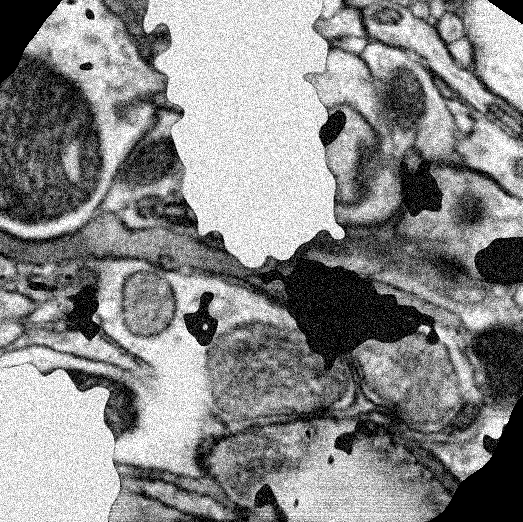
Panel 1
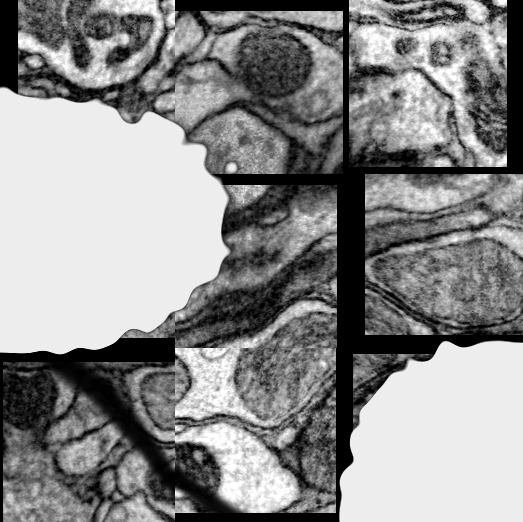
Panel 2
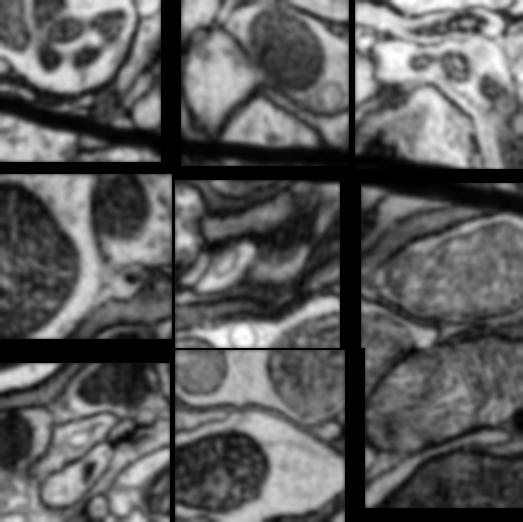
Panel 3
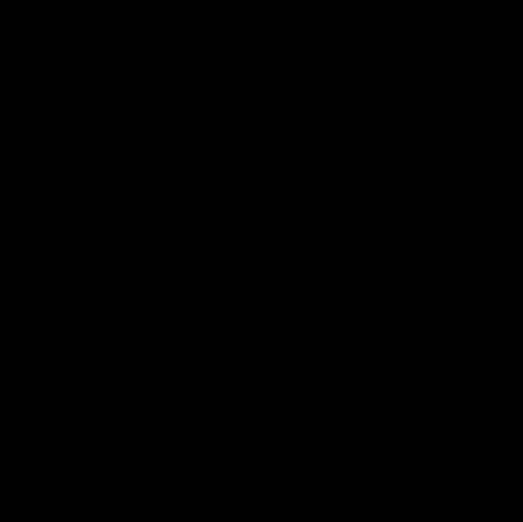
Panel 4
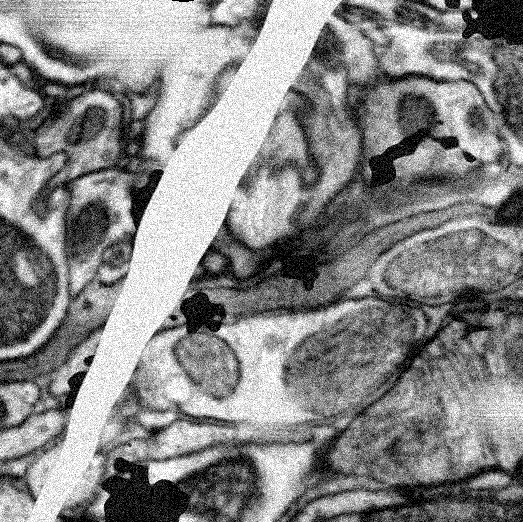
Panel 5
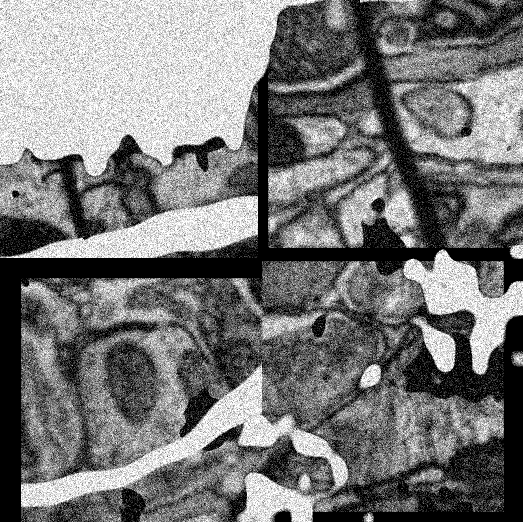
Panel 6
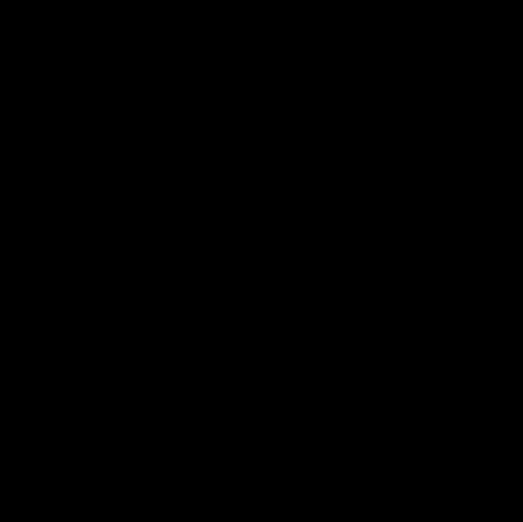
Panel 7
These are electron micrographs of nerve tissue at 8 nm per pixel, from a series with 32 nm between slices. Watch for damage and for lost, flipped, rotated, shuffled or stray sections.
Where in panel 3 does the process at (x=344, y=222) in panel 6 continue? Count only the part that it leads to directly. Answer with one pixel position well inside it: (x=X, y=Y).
(x=70, y=486)

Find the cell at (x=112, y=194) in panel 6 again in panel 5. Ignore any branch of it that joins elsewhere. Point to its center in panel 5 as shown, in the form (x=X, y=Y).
(x=101, y=213)

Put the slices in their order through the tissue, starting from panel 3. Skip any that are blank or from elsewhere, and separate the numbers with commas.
3, 2, 1, 5, 6

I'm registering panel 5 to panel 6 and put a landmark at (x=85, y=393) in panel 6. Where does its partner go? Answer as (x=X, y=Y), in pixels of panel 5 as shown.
(x=370, y=123)

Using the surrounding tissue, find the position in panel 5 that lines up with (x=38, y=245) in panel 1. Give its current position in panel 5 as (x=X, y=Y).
(x=43, y=354)

